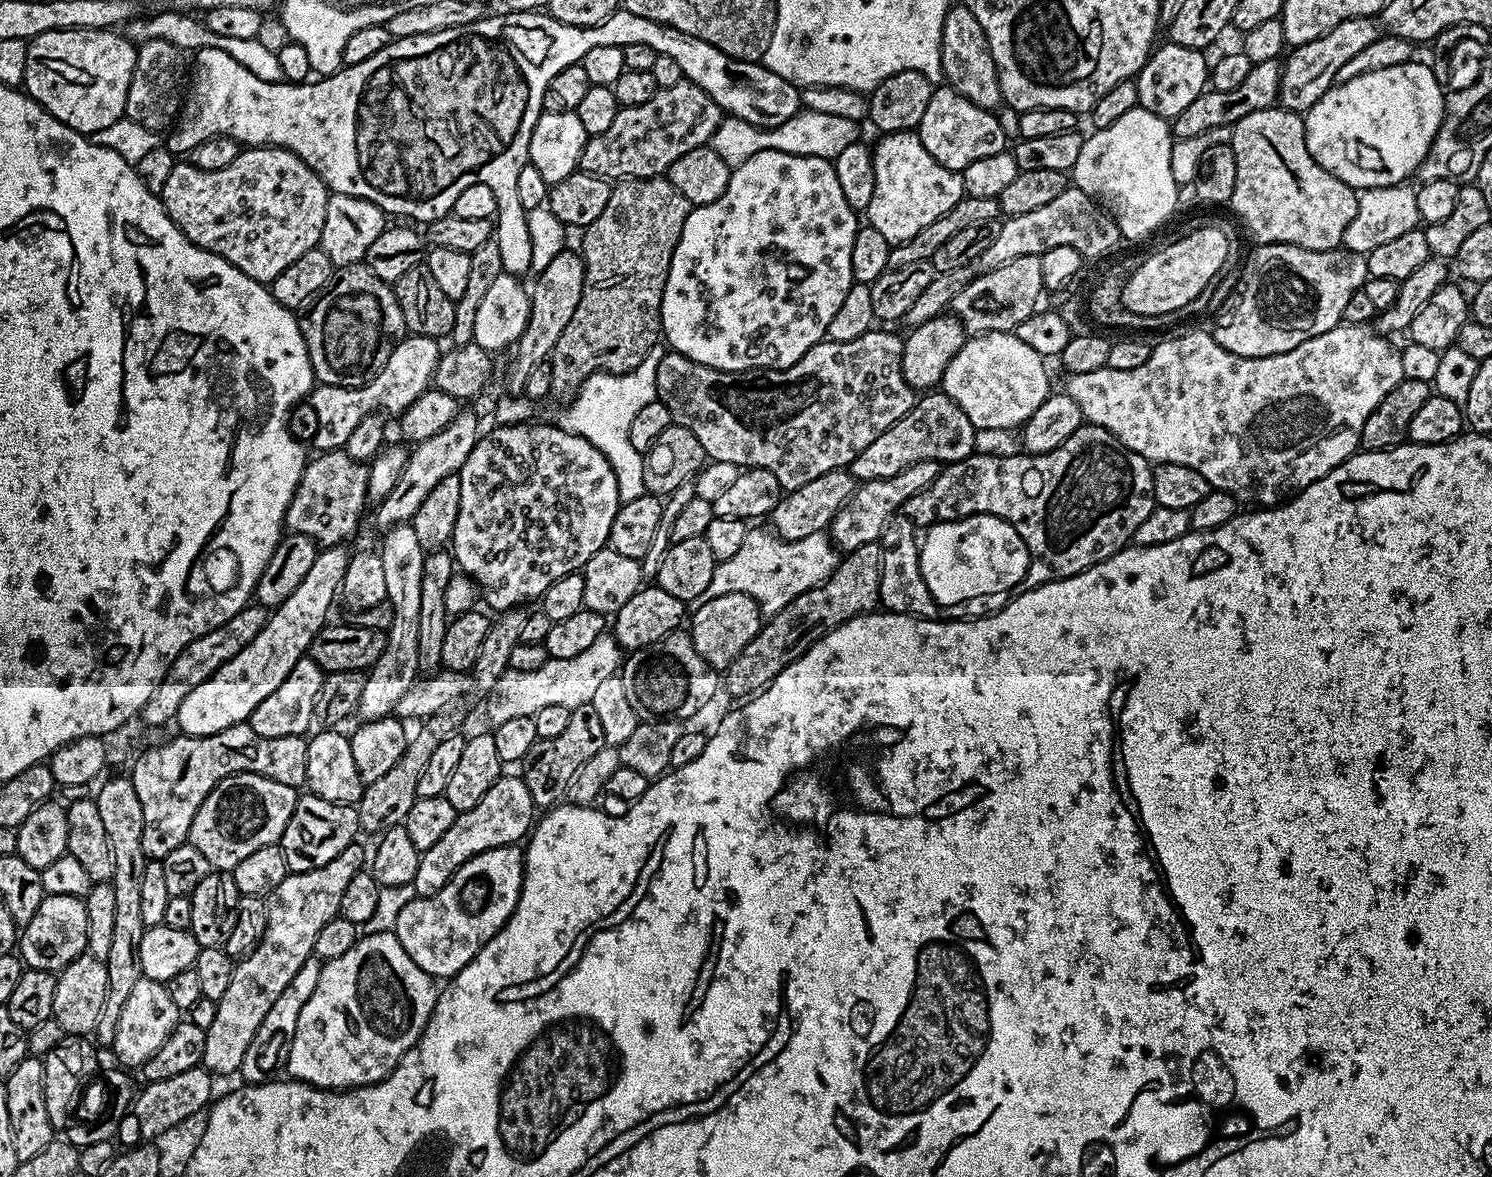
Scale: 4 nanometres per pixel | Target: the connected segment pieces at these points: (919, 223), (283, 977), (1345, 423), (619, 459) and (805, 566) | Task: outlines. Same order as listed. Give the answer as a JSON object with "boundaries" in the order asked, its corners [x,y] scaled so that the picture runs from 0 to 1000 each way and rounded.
{"boundaries":[[[[613,111],[597,112],[589,118],[584,126],[586,168],[583,168],[580,186],[597,209],[613,202],[615,195],[623,192],[626,185],[631,185],[647,164],[645,149],[629,139]]],[[[236,716],[229,722],[225,729],[221,729],[218,736],[213,736],[210,739],[204,741],[194,741],[192,746],[185,754],[184,759],[179,762],[180,779],[178,780],[178,790],[173,800],[173,804],[167,812],[158,816],[158,823],[157,828],[154,828],[154,838],[151,840],[151,845],[145,850],[145,861],[143,868],[138,875],[138,892],[135,892],[135,905],[140,912],[145,915],[153,914],[160,912],[162,906],[162,899],[165,899],[165,892],[168,890],[168,884],[170,883],[170,879],[173,879],[173,872],[176,872],[176,867],[178,866],[178,862],[181,862],[181,855],[189,845],[189,841],[197,834],[197,828],[202,824],[202,817],[210,815],[210,797],[213,797],[216,787],[221,783],[224,779],[228,777],[229,770],[229,760],[234,751],[235,746],[240,743],[245,737],[245,724],[241,720],[241,716]]],[[[900,274],[895,278],[889,280],[889,284],[883,284],[873,294],[867,294],[867,297],[862,297],[859,301],[853,302],[844,302],[843,304],[835,304],[830,301],[824,301],[812,286],[812,281],[802,279],[800,282],[794,282],[792,285],[786,285],[777,293],[773,295],[771,304],[763,311],[763,314],[747,314],[744,312],[739,312],[731,318],[718,318],[715,320],[716,330],[714,336],[720,338],[725,348],[727,358],[730,360],[735,360],[741,364],[752,379],[760,382],[760,386],[765,386],[773,395],[782,393],[790,393],[790,396],[798,396],[798,399],[803,399],[806,406],[808,406],[810,415],[816,418],[823,418],[828,422],[829,426],[837,425],[839,430],[857,430],[869,419],[875,416],[883,406],[891,403],[891,399],[896,398],[899,393],[902,393],[906,385],[912,381],[912,370],[916,355],[918,355],[918,348],[937,328],[937,325],[941,322],[940,318],[940,304],[938,296],[933,293],[934,290],[929,285],[924,285],[919,278],[914,275],[901,275]]],[[[444,295],[436,296],[427,313],[414,319],[410,316],[399,316],[389,326],[386,336],[383,337],[381,343],[383,344],[376,352],[375,357],[374,356],[375,363],[393,372],[396,377],[401,379],[403,386],[406,386],[412,399],[412,406],[414,406],[414,420],[416,426],[432,421],[430,410],[432,389],[430,384],[422,379],[422,359],[425,359],[428,348],[430,348],[433,342],[440,339],[440,319],[441,308],[444,308],[445,300]]],[[[505,448],[500,454],[500,460],[497,460],[497,466],[490,474],[482,477],[479,484],[479,491],[476,491],[476,498],[473,498],[471,509],[484,508],[484,505],[500,505],[505,508],[505,511],[509,513],[509,519],[512,522],[519,522],[524,518],[535,505],[538,505],[544,500],[549,500],[555,489],[560,483],[562,478],[562,466],[552,452],[543,454],[543,457],[535,457],[534,459],[525,459],[517,450]]]]}

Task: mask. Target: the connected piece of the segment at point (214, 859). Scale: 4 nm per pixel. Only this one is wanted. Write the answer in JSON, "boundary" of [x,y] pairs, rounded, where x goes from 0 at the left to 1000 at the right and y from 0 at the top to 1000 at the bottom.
{"boundary":[[[170,656],[152,659],[143,668],[143,671],[141,671],[141,675],[138,675],[135,685],[133,685],[133,692],[130,692],[130,698],[126,706],[126,714],[135,722],[138,732],[141,732],[143,738],[154,739],[160,736],[162,729],[170,726],[170,722],[187,717],[192,698],[194,698],[194,692],[197,692],[199,679],[199,670],[189,668],[189,664],[184,664]]]}

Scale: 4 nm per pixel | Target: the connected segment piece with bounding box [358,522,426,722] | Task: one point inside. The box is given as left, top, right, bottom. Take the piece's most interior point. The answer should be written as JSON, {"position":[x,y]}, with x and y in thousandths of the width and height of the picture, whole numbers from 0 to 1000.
{"position":[269,472]}

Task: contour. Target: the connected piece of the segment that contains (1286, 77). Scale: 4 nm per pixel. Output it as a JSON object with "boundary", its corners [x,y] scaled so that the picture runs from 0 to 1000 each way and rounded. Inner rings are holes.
{"boundary":[[[911,14],[902,19],[897,19],[894,25],[886,29],[886,32],[881,32],[881,36],[868,38],[863,45],[863,52],[862,48],[858,59],[857,91],[862,92],[864,95],[876,96],[881,87],[883,87],[883,83],[886,83],[886,80],[889,80],[895,71],[895,64],[897,59],[899,59],[899,55],[905,53],[908,46],[911,46],[926,30],[926,21],[920,14]]]}

